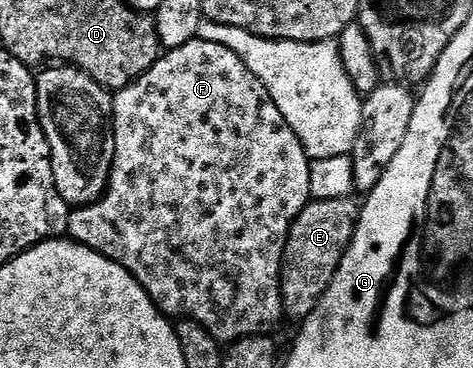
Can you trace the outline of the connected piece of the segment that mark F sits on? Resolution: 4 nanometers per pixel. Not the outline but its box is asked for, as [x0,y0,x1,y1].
[66,39,312,343]

